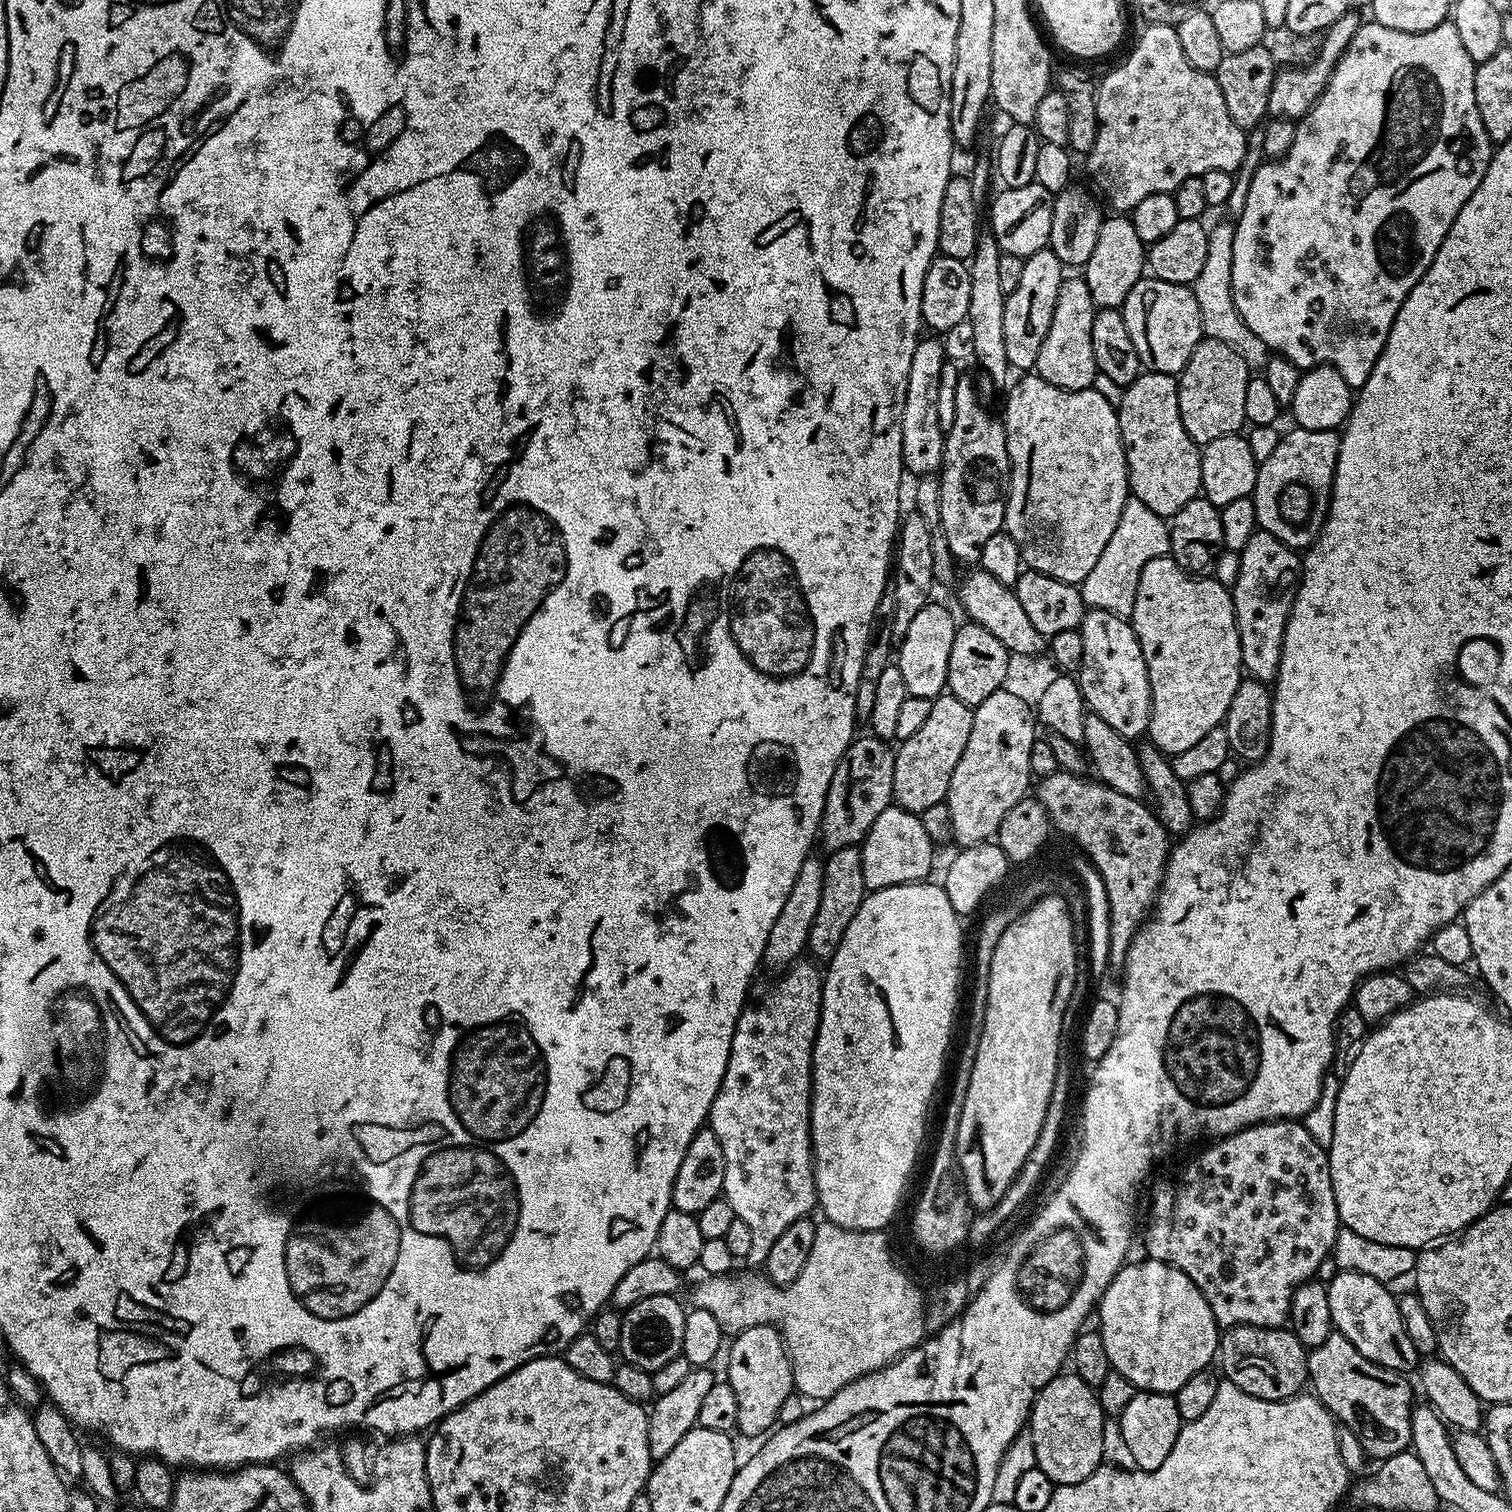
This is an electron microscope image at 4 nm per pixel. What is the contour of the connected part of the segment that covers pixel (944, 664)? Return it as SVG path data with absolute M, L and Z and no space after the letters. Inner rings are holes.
M929 602L922 606L922 610L918 610L918 614L914 614L894 656L895 664L902 670L908 695L927 700L941 695L948 687L950 646L954 646L954 634L958 627L958 620L955 620L942 605L936 603Z

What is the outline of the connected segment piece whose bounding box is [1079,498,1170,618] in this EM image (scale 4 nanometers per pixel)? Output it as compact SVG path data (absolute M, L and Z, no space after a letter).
M1129 498L1122 506L1122 518L1118 518L1118 526L1114 526L1110 542L1106 542L1106 550L1102 550L1094 570L1090 570L1084 583L1079 585L1085 605L1125 618L1131 617L1142 566L1146 566L1150 558L1169 555L1168 529L1165 517L1154 514L1154 510L1140 500Z

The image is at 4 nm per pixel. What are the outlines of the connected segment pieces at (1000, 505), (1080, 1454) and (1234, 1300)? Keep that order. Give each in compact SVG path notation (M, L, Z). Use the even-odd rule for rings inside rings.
M966 374L960 376L960 381L956 387L954 394L954 426L946 429L944 437L944 462L938 472L938 479L941 490L941 526L946 530L946 539L949 543L950 554L956 562L961 565L972 564L968 566L976 566L980 563L980 555L982 554L982 546L986 542L986 538L990 538L990 534L1001 531L1004 527L1004 501L1006 499L1006 481L1010 476L1010 465L1008 462L1008 447L1006 446L1006 434L1004 433L1003 419L991 416L990 413L984 409L984 404L980 401L980 396L976 393L976 388L972 385L972 380Z
M1071 1370L1061 1371L1036 1396L1030 1413L1030 1435L1034 1442L1036 1467L1050 1477L1053 1485L1077 1484L1096 1468L1104 1456L1106 1417L1097 1389L1086 1386ZM1032 1428L1032 1429L1031 1429Z
M1267 1120L1265 1124L1251 1124L1250 1127L1217 1139L1197 1160L1192 1160L1180 1172L1176 1184L1172 1180L1160 1180L1152 1188L1152 1205L1148 1208L1148 1225L1144 1228L1144 1248L1153 1260L1174 1266L1202 1290L1202 1298L1210 1306L1217 1325L1221 1329L1233 1328L1239 1324L1283 1328L1289 1323L1288 1315L1294 1294L1300 1287L1315 1277L1318 1266L1333 1255L1336 1236L1340 1233L1341 1222L1334 1198L1334 1186L1330 1178L1330 1162L1325 1145L1319 1144L1303 1123L1294 1120Z

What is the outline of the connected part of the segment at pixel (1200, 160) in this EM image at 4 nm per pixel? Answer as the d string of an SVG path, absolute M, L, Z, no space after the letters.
M1148 24L1145 29L1145 32L1137 38L1132 53L1113 72L1106 73L1104 81L1096 88L1096 141L1090 151L1086 153L1088 172L1092 175L1093 182L1100 187L1101 194L1116 207L1113 209L1120 214L1131 213L1132 208L1138 206L1138 202L1142 202L1142 198L1150 198L1150 194L1175 192L1176 187L1182 182L1186 182L1186 178L1191 176L1204 176L1210 170L1226 170L1234 173L1247 150L1245 129L1234 126L1233 120L1230 119L1230 113L1226 111L1226 101L1222 98L1222 90L1218 90L1215 75L1202 70L1194 70L1194 66L1190 66L1190 62L1186 62L1186 54L1182 54L1182 46L1178 43L1175 27L1170 24Z

